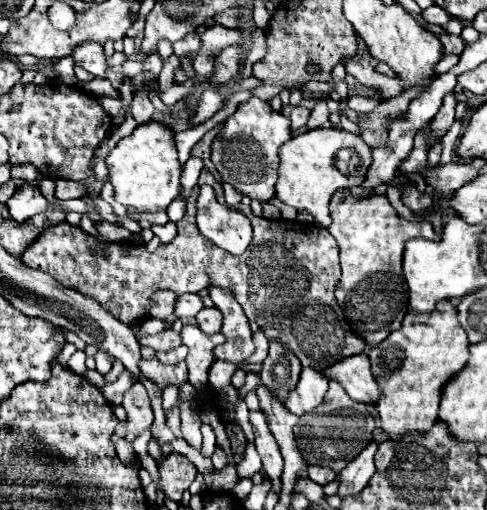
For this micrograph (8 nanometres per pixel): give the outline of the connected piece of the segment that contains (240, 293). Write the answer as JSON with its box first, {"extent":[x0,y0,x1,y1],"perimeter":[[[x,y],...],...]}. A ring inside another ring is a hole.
{"extent":[23,188,365,370],"perimeter":[[[197,188],[187,200],[187,214],[181,222],[177,222],[177,236],[171,244],[161,244],[153,254],[145,250],[145,246],[133,246],[133,244],[121,244],[111,242],[107,246],[107,256],[101,254],[99,242],[89,234],[61,222],[57,226],[51,226],[45,230],[23,254],[23,264],[29,268],[41,270],[51,274],[57,282],[61,282],[67,288],[75,288],[83,292],[85,296],[93,296],[101,304],[105,304],[107,312],[111,312],[117,320],[123,320],[123,324],[133,324],[137,318],[145,318],[149,314],[151,306],[151,294],[159,288],[169,288],[177,292],[177,296],[187,292],[199,292],[203,288],[221,286],[229,288],[237,302],[243,306],[249,320],[257,322],[259,328],[265,332],[269,340],[277,338],[287,348],[295,352],[295,356],[301,360],[301,366],[313,366],[315,370],[325,370],[333,366],[337,360],[345,356],[353,356],[363,352],[365,342],[355,336],[347,324],[347,320],[341,314],[341,306],[335,302],[335,286],[341,276],[339,268],[339,248],[335,238],[317,224],[299,224],[299,222],[285,222],[285,220],[267,220],[267,218],[253,218],[253,242],[247,252],[241,256],[231,256],[229,252],[223,252],[221,248],[215,248],[211,240],[207,240],[197,224],[195,224],[195,198]],[[89,246],[97,246],[99,252],[89,252]]]}

